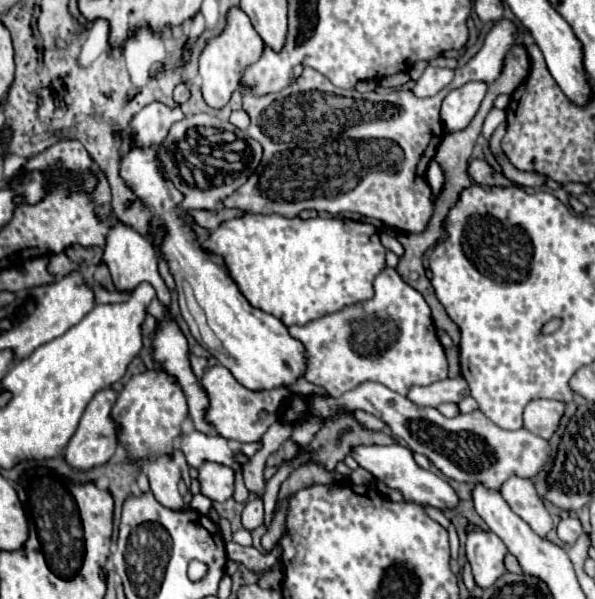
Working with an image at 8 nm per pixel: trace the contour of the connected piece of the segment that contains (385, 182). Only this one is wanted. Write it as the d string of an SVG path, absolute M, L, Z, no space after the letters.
M501 19L489 31L481 51L461 69L455 69L453 81L441 89L437 95L419 99L411 91L391 91L391 93L367 93L361 95L355 89L337 89L325 75L305 67L303 73L279 93L255 95L249 85L241 85L239 93L243 99L243 109L247 111L251 123L247 135L261 143L263 159L257 171L241 185L233 195L229 195L223 205L227 209L241 209L245 213L261 215L281 215L297 217L303 209L337 213L359 213L385 223L399 233L423 233L433 217L433 193L427 185L427 167L435 157L439 143L445 137L445 127L441 121L441 103L445 95L469 81L493 83L501 71L509 49L515 45L517 27L509 19Z

